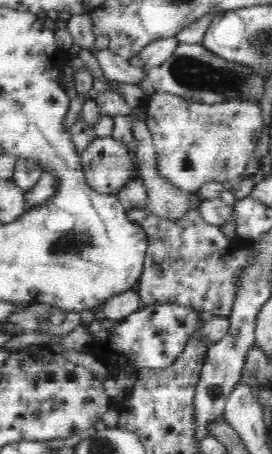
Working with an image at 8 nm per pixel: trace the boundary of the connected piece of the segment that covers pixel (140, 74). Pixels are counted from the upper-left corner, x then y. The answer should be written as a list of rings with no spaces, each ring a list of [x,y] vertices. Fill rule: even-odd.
[[[107,48],[100,51],[96,58],[99,60],[104,74],[113,82],[134,85],[139,88],[139,85],[148,78],[147,69],[132,67],[130,63],[112,55]]]

